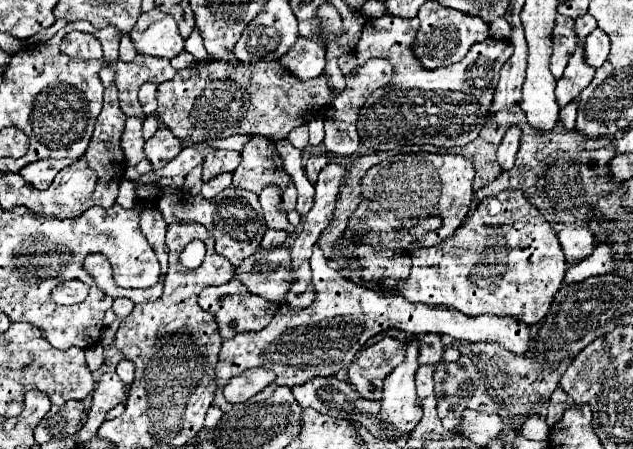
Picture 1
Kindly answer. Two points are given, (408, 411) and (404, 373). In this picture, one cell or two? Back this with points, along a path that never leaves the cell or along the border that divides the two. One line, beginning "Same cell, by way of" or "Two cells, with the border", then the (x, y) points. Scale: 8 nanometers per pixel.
Same cell, by way of (408, 392)

